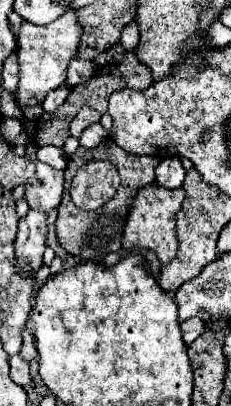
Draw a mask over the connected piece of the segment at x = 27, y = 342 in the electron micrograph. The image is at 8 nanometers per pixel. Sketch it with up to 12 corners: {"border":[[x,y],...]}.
{"border":[[24,329],[20,355],[30,361],[36,357],[34,337]]}

